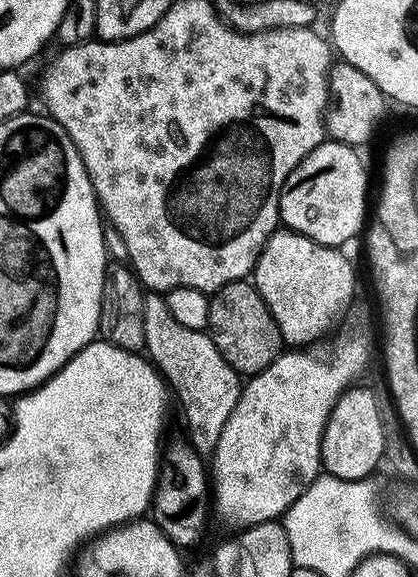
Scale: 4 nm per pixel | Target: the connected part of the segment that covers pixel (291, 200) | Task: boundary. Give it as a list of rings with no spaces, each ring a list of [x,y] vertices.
[[[324,140],[316,149],[313,149],[289,174],[288,180],[282,185],[280,204],[278,205],[281,223],[287,229],[308,236],[317,243],[335,248],[343,247],[344,243],[350,241],[358,232],[360,234],[366,214],[368,176],[358,154],[357,149],[331,140]]]

